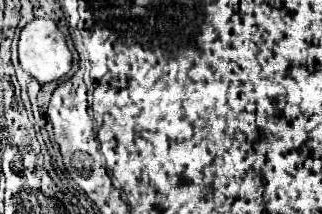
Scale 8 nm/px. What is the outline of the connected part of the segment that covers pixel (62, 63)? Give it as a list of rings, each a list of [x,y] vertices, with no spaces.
[[[34,19],[22,29],[20,41],[18,41],[18,61],[20,61],[20,67],[38,83],[60,81],[72,69],[72,55],[68,51],[66,37],[58,29],[58,25],[50,19]]]

